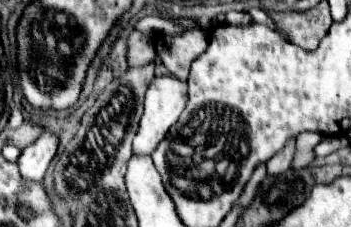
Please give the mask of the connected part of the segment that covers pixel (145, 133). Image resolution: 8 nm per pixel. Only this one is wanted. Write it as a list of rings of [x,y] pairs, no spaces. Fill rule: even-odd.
[[[163,75],[155,77],[145,95],[145,111],[139,123],[137,137],[133,141],[133,153],[151,155],[153,149],[167,135],[169,127],[179,119],[187,105],[187,83]]]

